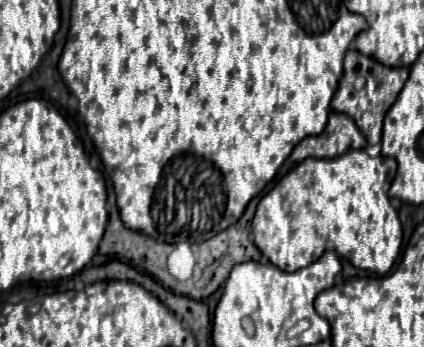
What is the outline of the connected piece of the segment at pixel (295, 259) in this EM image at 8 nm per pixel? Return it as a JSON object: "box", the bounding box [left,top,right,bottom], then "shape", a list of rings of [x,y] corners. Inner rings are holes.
{"box":[253,151,401,275],"shape":[[[347,151],[335,159],[305,159],[289,171],[261,201],[253,217],[253,237],[257,249],[281,271],[295,273],[315,261],[325,251],[335,251],[355,267],[375,275],[387,275],[401,251],[401,223],[389,201],[389,187],[397,173],[391,157],[369,157],[367,151]]]}

